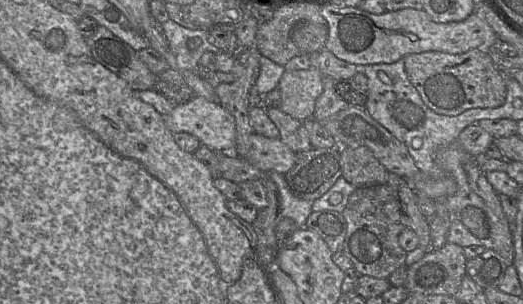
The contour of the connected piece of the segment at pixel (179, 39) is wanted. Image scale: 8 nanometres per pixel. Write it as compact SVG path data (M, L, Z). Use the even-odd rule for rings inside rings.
M171 19L163 23L162 28L180 70L197 72L203 53L224 53L211 44L208 31L187 29Z

